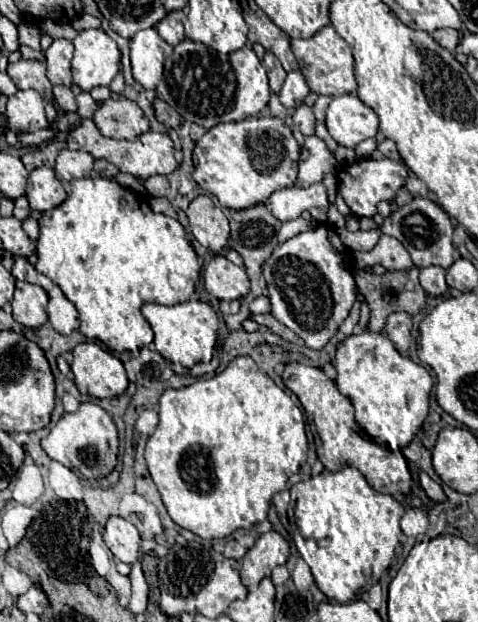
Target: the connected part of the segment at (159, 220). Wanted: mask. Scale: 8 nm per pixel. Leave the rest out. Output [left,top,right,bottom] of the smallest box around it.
[36,175,200,353]

